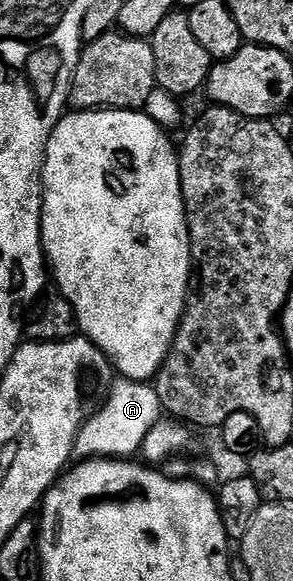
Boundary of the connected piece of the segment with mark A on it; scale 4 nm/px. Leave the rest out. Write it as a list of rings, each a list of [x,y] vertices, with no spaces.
[[[118,379],[112,383],[103,405],[83,423],[74,442],[72,457],[79,462],[89,458],[123,460],[134,457],[142,449],[145,436],[160,420],[159,397],[152,385]]]

